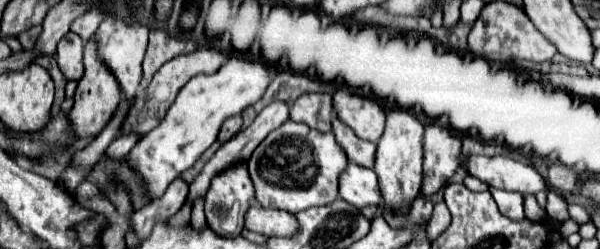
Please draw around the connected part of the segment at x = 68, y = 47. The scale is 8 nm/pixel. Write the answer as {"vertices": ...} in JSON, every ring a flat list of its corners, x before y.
{"vertices":[[72,31,64,35,64,41,60,41,60,45,56,49,56,59,58,59,58,65,68,79,82,77,82,73,84,73,82,51,84,51,84,41]]}

